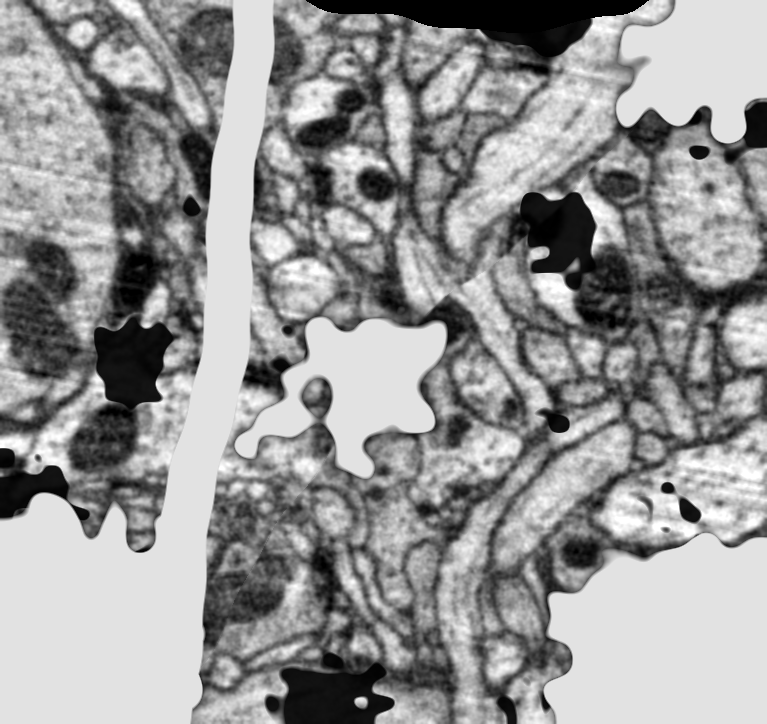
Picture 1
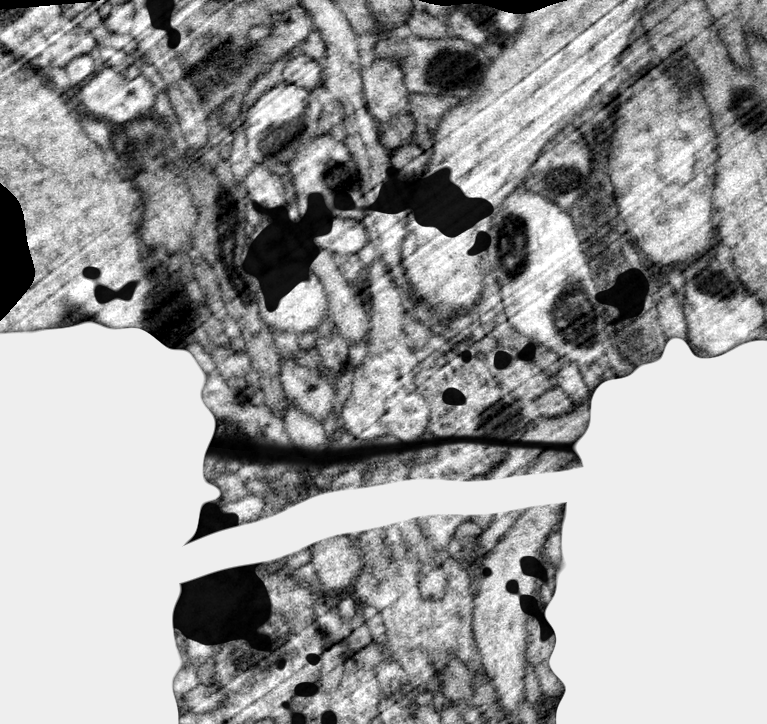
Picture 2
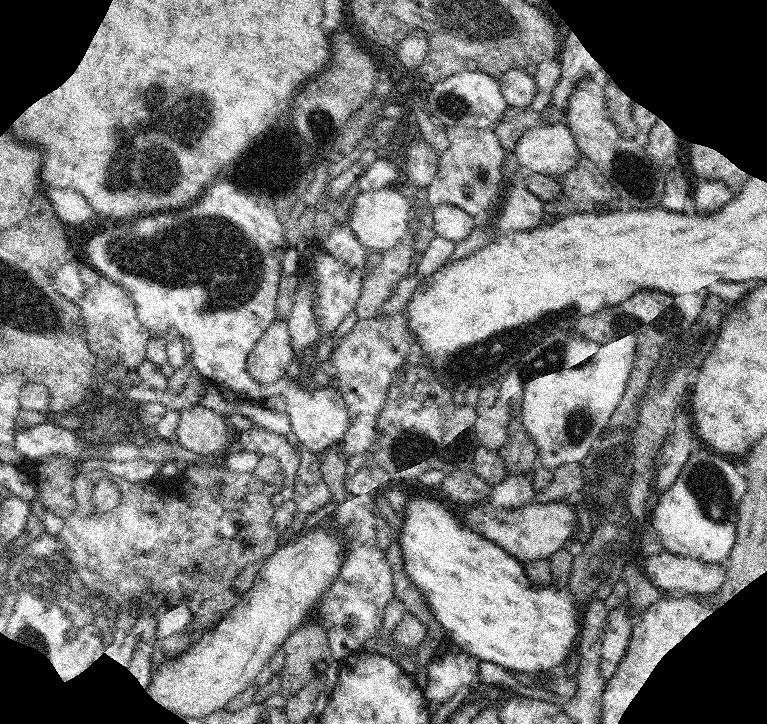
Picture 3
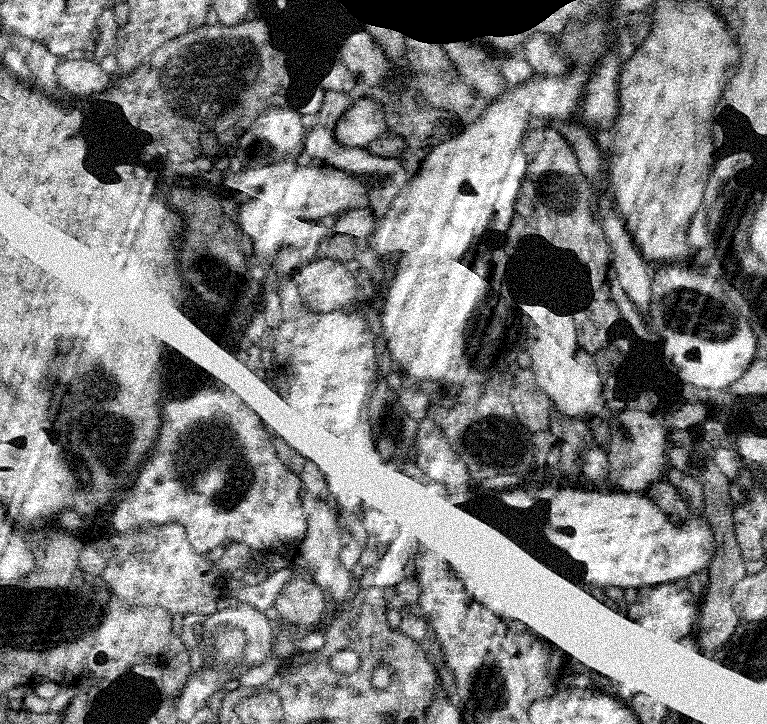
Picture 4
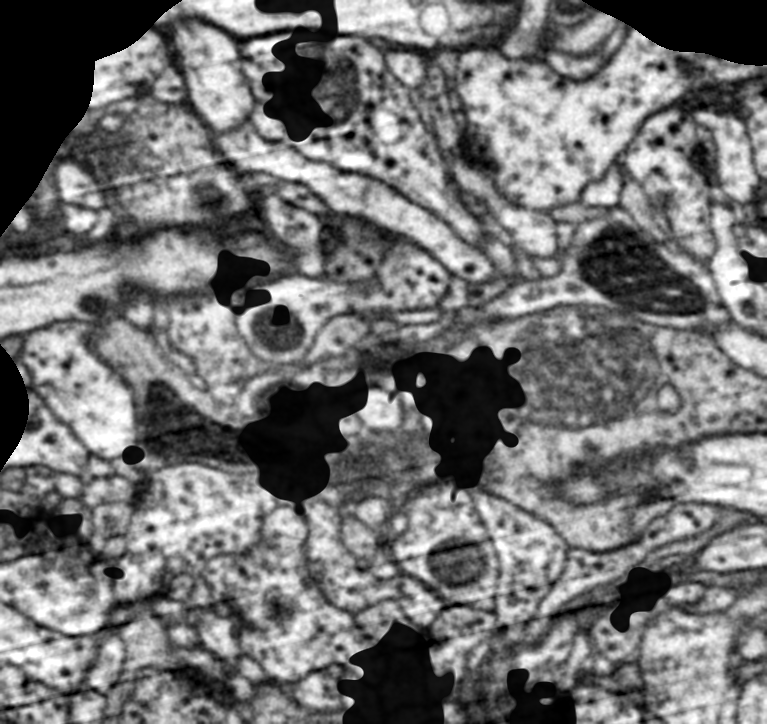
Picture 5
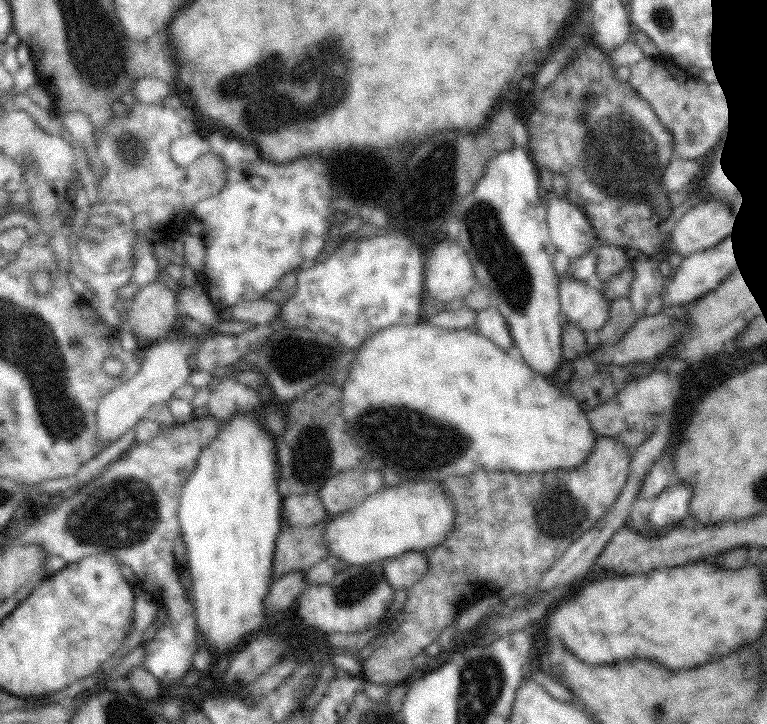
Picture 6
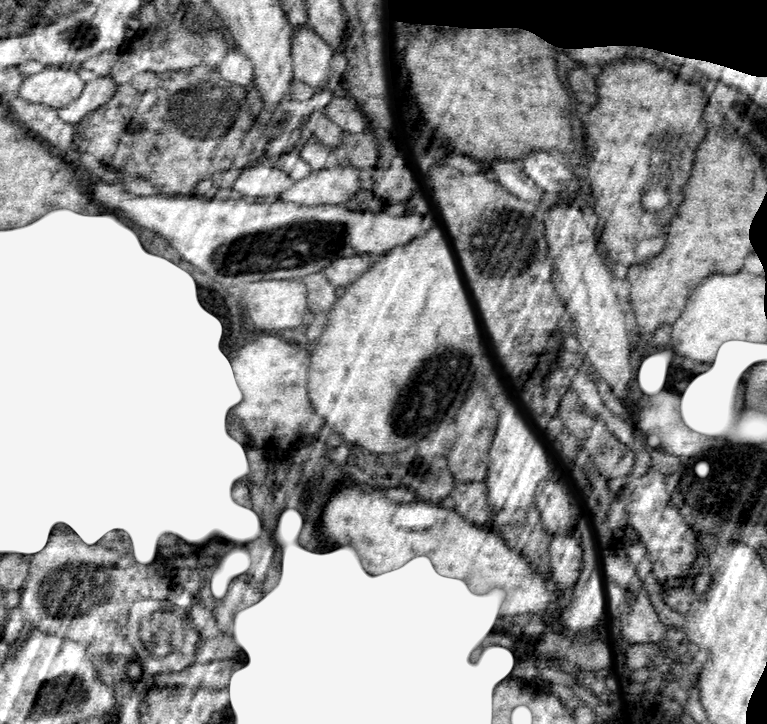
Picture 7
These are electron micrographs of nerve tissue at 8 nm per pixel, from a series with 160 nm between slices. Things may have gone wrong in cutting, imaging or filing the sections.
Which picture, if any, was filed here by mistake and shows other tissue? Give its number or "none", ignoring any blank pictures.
5

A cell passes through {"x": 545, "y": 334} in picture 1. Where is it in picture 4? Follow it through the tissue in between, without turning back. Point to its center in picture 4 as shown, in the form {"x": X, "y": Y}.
{"x": 532, "y": 406}

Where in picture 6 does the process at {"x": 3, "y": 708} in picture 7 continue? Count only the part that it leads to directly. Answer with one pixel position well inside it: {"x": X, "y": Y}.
{"x": 19, "y": 136}

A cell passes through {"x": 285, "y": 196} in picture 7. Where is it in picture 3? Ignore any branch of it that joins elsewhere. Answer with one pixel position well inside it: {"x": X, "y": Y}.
{"x": 554, "y": 150}

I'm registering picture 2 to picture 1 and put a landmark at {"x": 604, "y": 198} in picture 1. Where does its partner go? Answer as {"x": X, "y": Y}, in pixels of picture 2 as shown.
{"x": 563, "y": 194}

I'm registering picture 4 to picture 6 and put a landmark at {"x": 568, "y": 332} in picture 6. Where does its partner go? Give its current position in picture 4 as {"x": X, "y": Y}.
{"x": 369, "y": 159}

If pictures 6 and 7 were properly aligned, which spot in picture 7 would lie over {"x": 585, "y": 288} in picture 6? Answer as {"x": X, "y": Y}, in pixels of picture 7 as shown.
{"x": 330, "y": 168}

